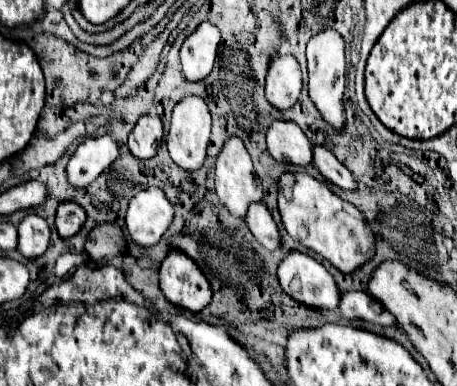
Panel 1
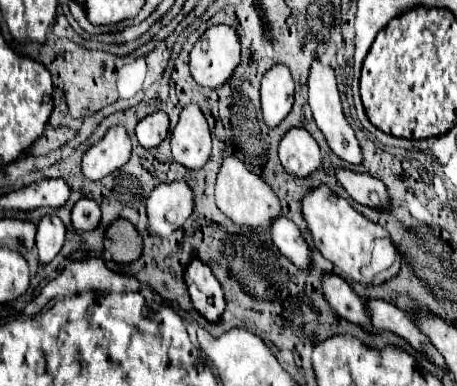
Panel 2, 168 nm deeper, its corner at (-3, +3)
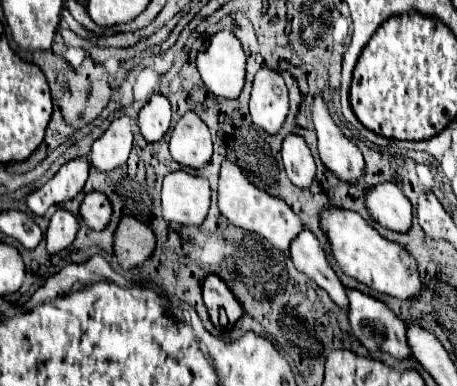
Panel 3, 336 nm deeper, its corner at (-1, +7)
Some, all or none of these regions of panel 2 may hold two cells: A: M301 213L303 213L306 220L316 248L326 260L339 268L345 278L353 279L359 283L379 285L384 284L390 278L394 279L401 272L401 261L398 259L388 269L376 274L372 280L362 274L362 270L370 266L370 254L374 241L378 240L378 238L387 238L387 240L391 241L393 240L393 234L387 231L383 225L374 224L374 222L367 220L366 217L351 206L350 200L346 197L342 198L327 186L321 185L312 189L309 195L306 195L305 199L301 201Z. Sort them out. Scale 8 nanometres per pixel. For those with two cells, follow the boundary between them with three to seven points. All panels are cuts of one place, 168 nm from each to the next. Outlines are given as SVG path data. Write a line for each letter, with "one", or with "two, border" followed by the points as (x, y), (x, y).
A: one

